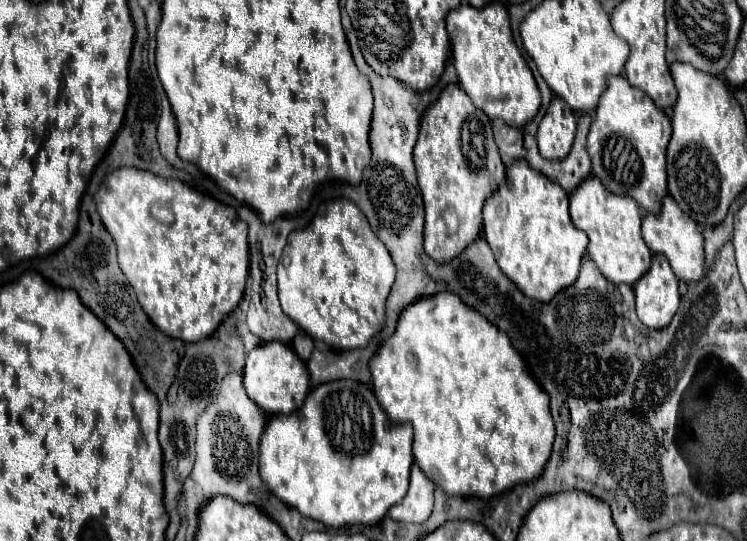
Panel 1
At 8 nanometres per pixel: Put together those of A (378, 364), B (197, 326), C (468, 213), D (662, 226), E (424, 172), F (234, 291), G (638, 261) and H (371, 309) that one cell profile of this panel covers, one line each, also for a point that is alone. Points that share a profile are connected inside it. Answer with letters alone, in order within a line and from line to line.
A
B F
C E
D
G
H

